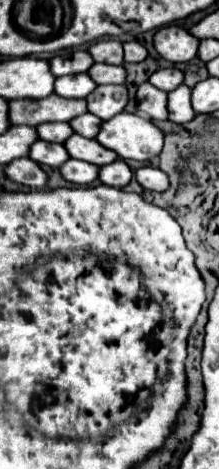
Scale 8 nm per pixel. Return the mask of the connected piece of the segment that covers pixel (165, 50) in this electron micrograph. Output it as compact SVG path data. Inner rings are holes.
M171 25L163 27L153 37L153 47L157 53L171 63L187 63L197 55L199 41L193 39L183 27Z

